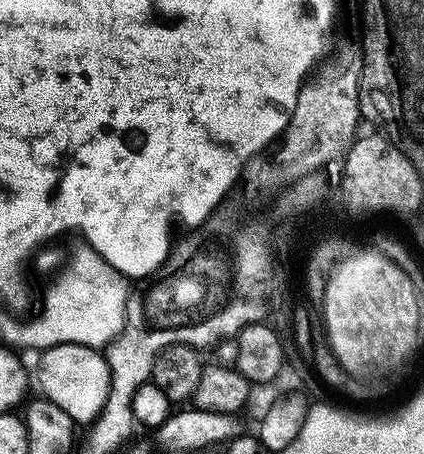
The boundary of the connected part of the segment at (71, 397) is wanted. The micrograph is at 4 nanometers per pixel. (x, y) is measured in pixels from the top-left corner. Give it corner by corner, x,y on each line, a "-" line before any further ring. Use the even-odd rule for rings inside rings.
62,344
41,351
41,354
37,358
39,360
36,374
34,370
34,378
35,381
36,378
38,380
41,395
48,399
49,402
57,404
57,406
62,408
75,423
91,423
99,414
101,407
104,406
105,398
108,395
109,368
105,355
100,353
95,347
78,344

